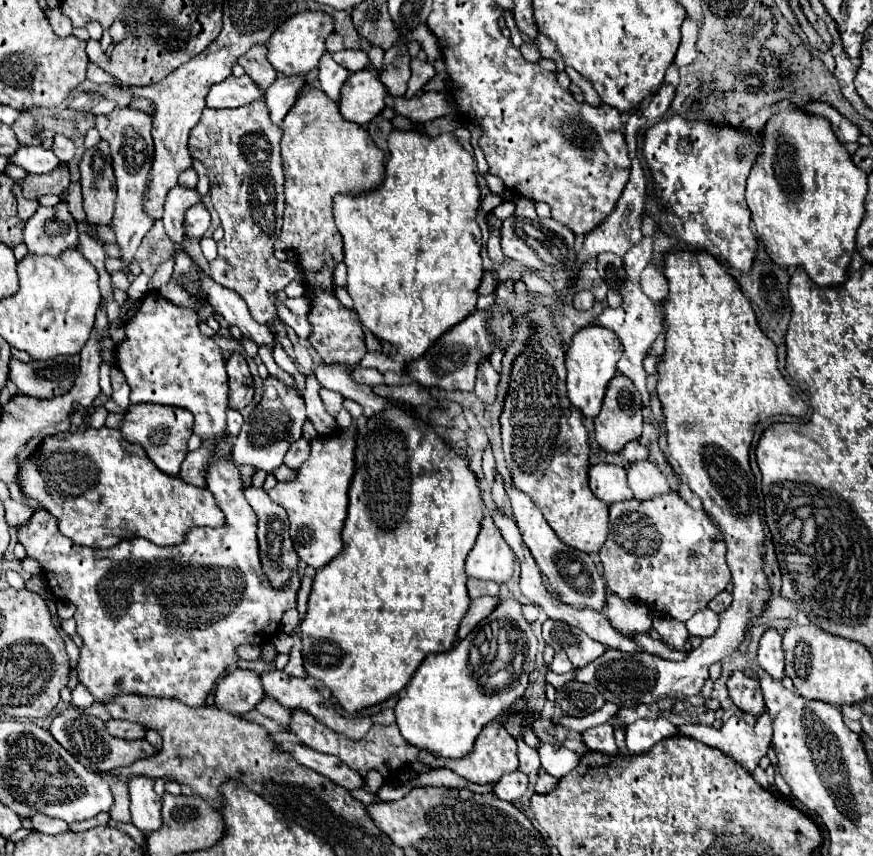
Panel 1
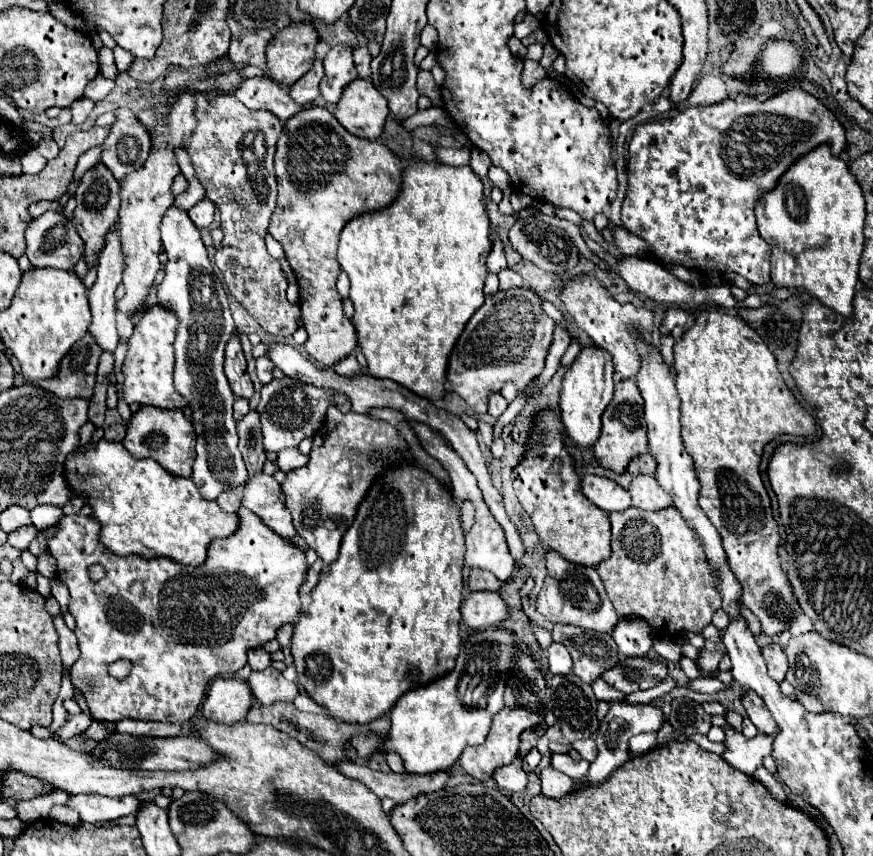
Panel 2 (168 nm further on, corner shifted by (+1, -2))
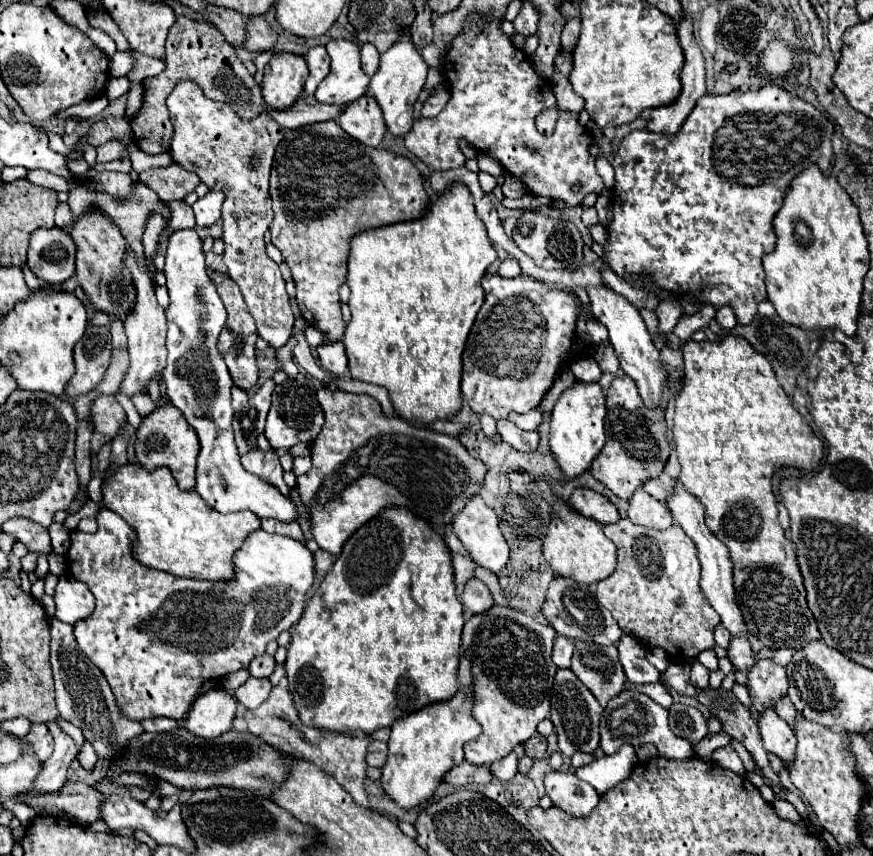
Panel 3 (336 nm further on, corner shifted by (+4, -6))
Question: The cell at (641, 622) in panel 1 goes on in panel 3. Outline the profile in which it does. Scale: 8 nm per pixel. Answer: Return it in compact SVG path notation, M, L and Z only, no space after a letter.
M623 634L617 644L617 650L619 650L619 660L623 664L623 670L625 670L625 676L629 682L633 682L633 684L659 682L661 674L655 666L651 666L647 662L645 648L639 644L639 640Z

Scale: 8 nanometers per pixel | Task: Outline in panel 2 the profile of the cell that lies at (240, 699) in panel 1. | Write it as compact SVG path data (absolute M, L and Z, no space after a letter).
M216 678L202 704L202 716L220 724L236 724L246 718L252 692L244 680Z

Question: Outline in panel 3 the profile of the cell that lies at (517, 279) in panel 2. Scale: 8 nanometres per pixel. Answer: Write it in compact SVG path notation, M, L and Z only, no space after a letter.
M507 256L507 260L501 262L497 274L501 274L503 278L513 278L513 276L521 274L521 268L519 268L519 264L517 264L517 260L513 256Z

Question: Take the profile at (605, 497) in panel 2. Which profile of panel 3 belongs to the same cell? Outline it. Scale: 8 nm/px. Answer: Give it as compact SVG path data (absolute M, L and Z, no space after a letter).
M575 488L569 500L571 508L575 508L579 514L593 518L601 524L611 524L619 520L619 510L605 498L603 494L591 490L591 488Z

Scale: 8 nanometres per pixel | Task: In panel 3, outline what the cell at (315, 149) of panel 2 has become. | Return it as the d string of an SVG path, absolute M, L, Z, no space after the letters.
M319 122L303 126L297 130L287 130L277 146L273 168L271 168L271 200L273 200L273 224L271 242L281 250L283 260L291 268L297 286L297 304L305 322L317 328L325 340L323 344L333 344L343 338L345 322L341 318L341 302L337 288L345 282L347 274L347 252L349 240L363 228L377 228L393 222L413 220L427 208L427 192L423 186L421 172L411 164L409 158L381 150L369 148L353 140L347 132L339 128L337 122Z

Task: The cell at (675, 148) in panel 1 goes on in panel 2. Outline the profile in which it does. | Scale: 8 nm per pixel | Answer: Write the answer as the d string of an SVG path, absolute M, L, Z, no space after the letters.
M790 88L790 90L782 90L774 96L770 96L768 100L760 102L756 96L748 96L748 94L738 94L736 98L726 98L722 102L710 104L710 106L690 106L684 108L682 112L678 112L676 118L662 118L656 122L648 122L642 124L634 130L632 140L628 144L628 190L626 190L626 198L622 202L622 222L624 228L632 234L636 234L638 238L642 238L648 246L650 246L650 254L654 256L654 260L658 260L662 266L686 266L690 270L702 270L702 272L716 272L716 274L724 274L724 272L734 272L744 276L748 282L752 284L768 284L770 282L770 244L760 236L758 228L756 228L756 216L754 216L754 202L764 194L770 192L780 176L786 172L786 168L790 168L790 164L794 164L798 158L802 158L804 154L808 154L810 150L814 150L820 144L828 144L832 148L832 156L838 156L844 148L846 148L846 136L844 136L844 126L840 124L840 120L814 96L810 96L808 92L800 90L800 88Z

